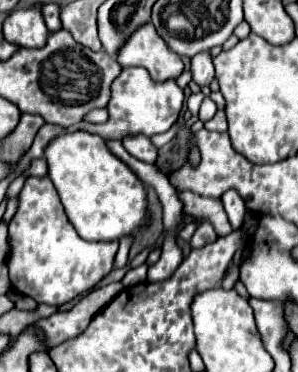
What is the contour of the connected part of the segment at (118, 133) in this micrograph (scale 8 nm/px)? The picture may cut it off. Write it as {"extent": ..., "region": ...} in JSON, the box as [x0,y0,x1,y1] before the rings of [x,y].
{"extent":[19,67,183,171],"region":[[[127,67],[121,71],[121,75],[113,81],[111,85],[111,98],[107,105],[109,109],[109,121],[103,125],[91,125],[81,121],[73,127],[61,127],[61,125],[43,125],[31,145],[31,149],[25,153],[25,157],[21,159],[19,171],[23,171],[31,159],[43,157],[45,147],[55,139],[55,135],[63,135],[63,133],[75,133],[75,131],[87,131],[87,133],[95,133],[101,135],[103,139],[121,139],[127,135],[137,135],[143,133],[147,137],[153,137],[157,133],[165,133],[169,131],[169,127],[177,121],[179,113],[183,107],[183,91],[177,87],[177,83],[173,79],[169,79],[167,83],[155,83],[149,77],[147,69],[139,69],[139,67]]]}

